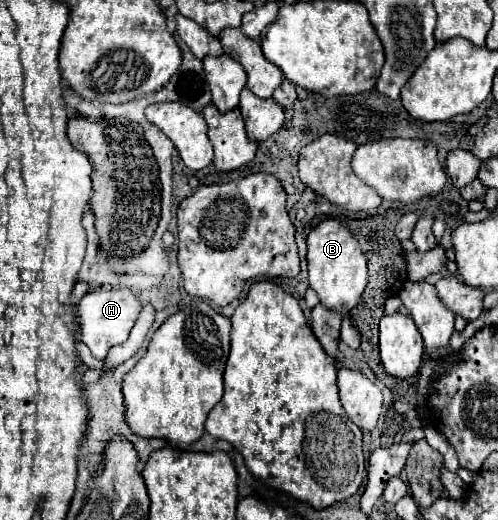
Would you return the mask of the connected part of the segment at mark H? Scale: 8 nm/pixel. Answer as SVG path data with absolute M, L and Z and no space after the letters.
M93 288L81 298L77 308L79 308L79 324L81 324L79 334L77 334L79 340L89 346L89 350L93 352L95 358L103 360L107 356L109 348L123 344L127 340L127 336L129 336L139 312L141 312L141 302L127 288L119 288L119 290Z

